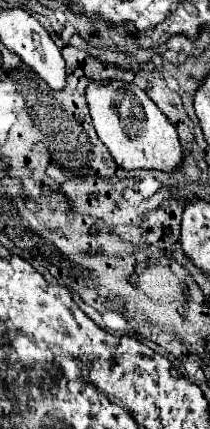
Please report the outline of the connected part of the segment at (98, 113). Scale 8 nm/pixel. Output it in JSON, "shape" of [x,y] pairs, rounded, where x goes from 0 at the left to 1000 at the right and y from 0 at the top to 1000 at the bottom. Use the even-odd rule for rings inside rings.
{"shape":[[[557,186],[510,200],[433,191],[414,205],[414,238],[462,317],[519,345],[557,387],[595,396],[681,392],[814,406],[871,382],[871,345],[843,303],[671,205]]]}

